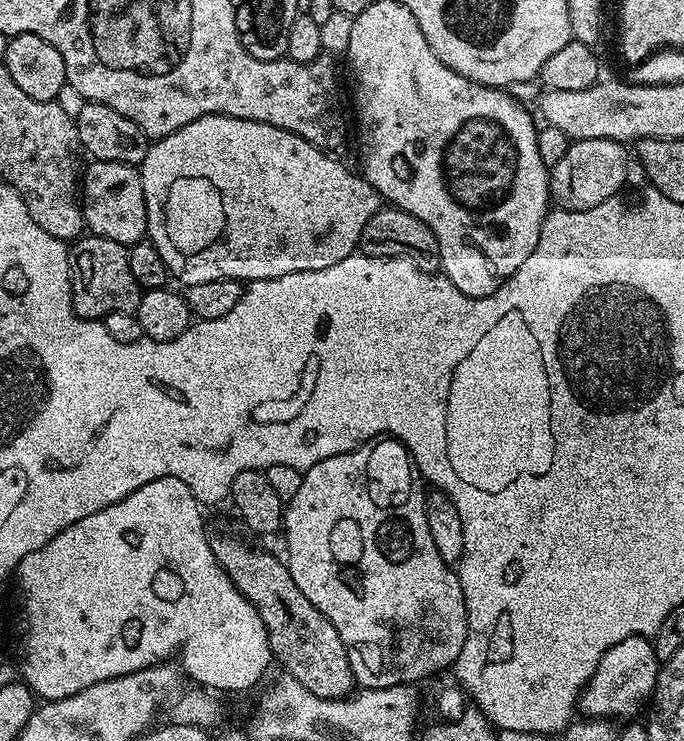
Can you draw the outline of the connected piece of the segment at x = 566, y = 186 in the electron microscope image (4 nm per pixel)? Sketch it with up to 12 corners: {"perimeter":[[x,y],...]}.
{"perimeter":[[569,143],[550,168],[551,199],[581,212],[613,199],[627,147]]}

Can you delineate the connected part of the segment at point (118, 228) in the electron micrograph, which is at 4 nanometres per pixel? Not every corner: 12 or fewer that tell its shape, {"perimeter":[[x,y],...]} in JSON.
{"perimeter":[[92,160],[85,229],[131,246],[148,231],[133,165]]}

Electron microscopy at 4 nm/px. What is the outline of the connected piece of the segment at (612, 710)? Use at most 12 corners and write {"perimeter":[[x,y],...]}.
{"perimeter":[[649,637],[618,642],[578,704],[592,718],[632,716],[662,671]]}

